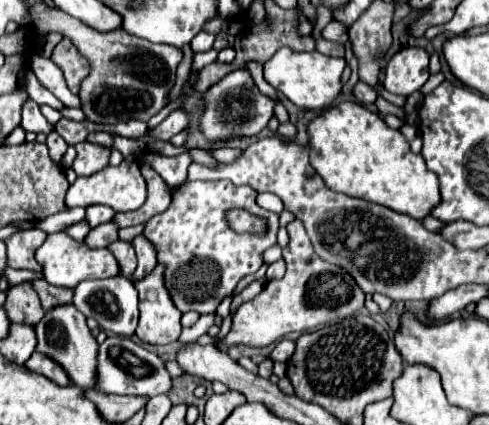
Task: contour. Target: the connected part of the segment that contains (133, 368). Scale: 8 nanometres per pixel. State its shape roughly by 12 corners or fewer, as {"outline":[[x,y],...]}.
{"outline":[[112,335],[98,347],[96,391],[160,395],[164,361]]}

